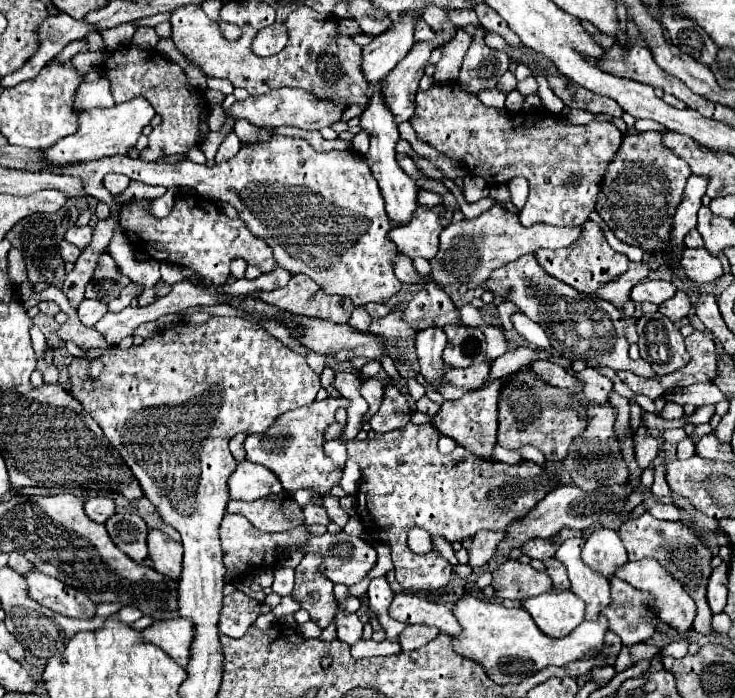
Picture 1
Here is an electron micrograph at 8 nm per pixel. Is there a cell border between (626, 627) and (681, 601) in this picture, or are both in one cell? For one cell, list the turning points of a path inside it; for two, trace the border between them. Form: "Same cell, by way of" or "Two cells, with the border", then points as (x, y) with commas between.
Two cells, with the border (615, 577), (628, 582), (639, 590), (650, 592), (654, 596), (656, 615), (660, 619)

